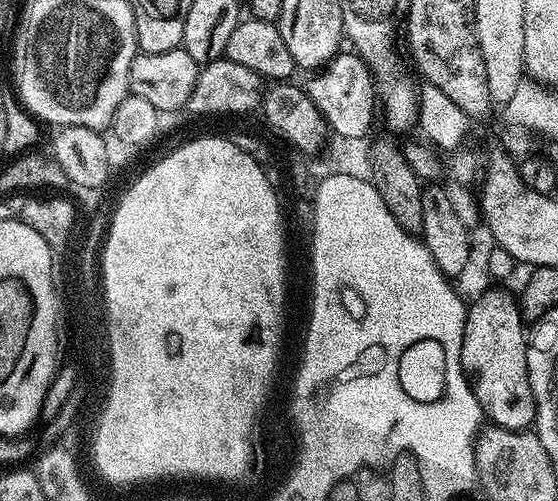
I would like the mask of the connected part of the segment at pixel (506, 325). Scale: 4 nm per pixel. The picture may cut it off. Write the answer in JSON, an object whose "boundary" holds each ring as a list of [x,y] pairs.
{"boundary":[[[486,290],[474,303],[469,303],[462,341],[462,371],[470,380],[470,391],[476,396],[483,415],[493,425],[509,430],[533,427],[536,412],[528,376],[528,334],[522,329],[519,299],[506,290]]]}

